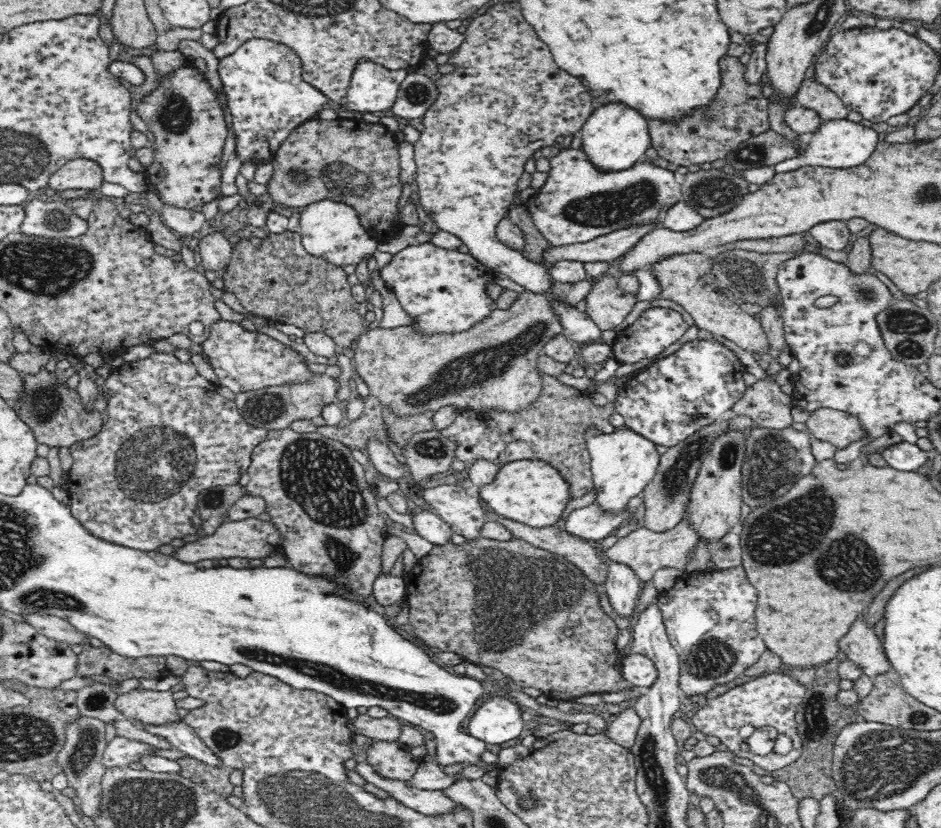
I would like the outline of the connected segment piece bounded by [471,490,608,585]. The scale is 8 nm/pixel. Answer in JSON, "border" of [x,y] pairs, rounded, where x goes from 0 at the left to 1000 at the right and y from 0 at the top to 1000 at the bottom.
{"border":[[[506,592],[501,593],[504,598],[507,599],[512,615],[514,615],[514,624],[520,624],[521,622],[525,623],[525,629],[533,633],[533,636],[538,636],[542,644],[544,644],[545,650],[550,650],[553,652],[561,653],[565,659],[577,662],[578,664],[588,667],[603,674],[606,679],[609,679],[614,686],[618,687],[618,691],[629,702],[631,705],[642,704],[644,696],[646,696],[645,680],[640,679],[633,669],[633,663],[629,662],[625,653],[616,649],[612,649],[609,645],[606,645],[604,641],[593,639],[593,636],[579,635],[578,638],[565,638],[564,635],[558,634],[554,630],[548,630],[547,628],[536,626],[530,621],[524,618],[522,614],[518,610],[518,606],[509,599],[509,595]]]}

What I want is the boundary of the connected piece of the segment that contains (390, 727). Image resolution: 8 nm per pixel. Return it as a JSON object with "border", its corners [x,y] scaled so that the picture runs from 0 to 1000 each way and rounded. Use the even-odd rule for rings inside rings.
{"border":[[[389,862],[372,870],[372,883],[379,886],[399,891],[406,896],[421,896],[427,888],[427,876],[423,868],[417,867],[393,867]]]}

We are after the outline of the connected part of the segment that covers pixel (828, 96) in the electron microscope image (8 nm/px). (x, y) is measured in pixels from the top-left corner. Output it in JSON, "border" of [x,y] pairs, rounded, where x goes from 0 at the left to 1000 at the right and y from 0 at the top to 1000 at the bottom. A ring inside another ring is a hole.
{"border":[[[866,93],[858,94],[851,101],[846,126],[866,133],[874,146],[899,144],[902,133],[895,120],[879,104],[871,101]]]}

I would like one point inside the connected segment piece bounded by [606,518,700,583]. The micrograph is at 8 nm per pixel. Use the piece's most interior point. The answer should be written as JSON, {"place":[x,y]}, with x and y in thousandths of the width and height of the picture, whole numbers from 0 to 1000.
{"place":[687,667]}

